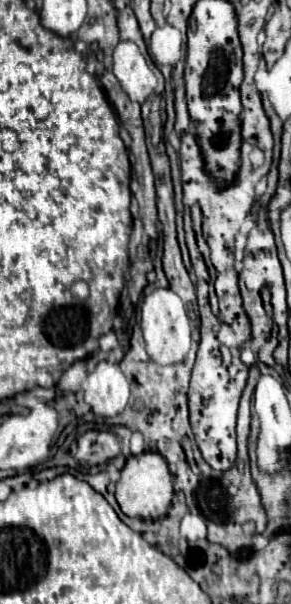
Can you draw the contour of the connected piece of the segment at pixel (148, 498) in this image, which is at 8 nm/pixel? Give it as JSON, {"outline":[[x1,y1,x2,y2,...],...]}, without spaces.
{"outline":[[141,453,129,457,121,469,121,479,116,483,115,499,127,517,161,519,167,515,173,497,173,477,167,469,167,461,159,453]]}

